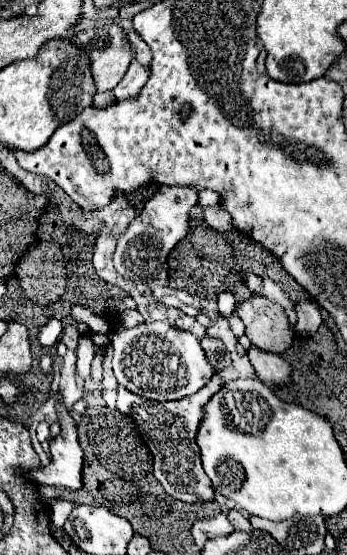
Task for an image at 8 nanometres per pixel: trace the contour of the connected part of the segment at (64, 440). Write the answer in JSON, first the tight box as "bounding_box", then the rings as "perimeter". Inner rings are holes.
{"bounding_box":[22,417,82,491],"perimeter":[[[70,417],[60,419],[60,435],[50,441],[52,449],[52,463],[46,467],[41,467],[31,471],[23,470],[22,476],[30,479],[36,485],[60,485],[72,491],[82,489],[82,447],[76,437],[76,425]]]}

